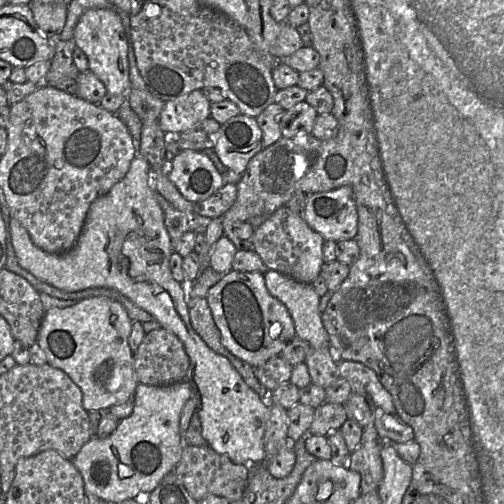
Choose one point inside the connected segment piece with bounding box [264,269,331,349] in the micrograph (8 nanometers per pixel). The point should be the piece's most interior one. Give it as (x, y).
(301, 300)

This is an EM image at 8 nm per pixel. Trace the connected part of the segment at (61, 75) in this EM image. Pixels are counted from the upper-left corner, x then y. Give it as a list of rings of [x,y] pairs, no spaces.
[[[71,40],[54,42],[54,56],[45,76],[44,84],[71,95],[76,95],[77,78],[80,71],[73,63],[73,51],[76,45]]]

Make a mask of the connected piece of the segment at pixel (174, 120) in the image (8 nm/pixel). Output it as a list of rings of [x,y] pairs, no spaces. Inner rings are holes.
[[[194,90],[164,103],[159,124],[165,134],[179,135],[210,117],[210,102],[201,90]]]

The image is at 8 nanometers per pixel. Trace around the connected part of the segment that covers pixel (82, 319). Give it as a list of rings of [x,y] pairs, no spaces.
[[[107,297],[85,298],[70,307],[45,311],[36,343],[45,352],[47,363],[64,371],[81,389],[86,411],[105,412],[111,406],[124,403],[134,396],[139,382],[135,375],[133,352],[128,344],[132,322],[123,305]]]

